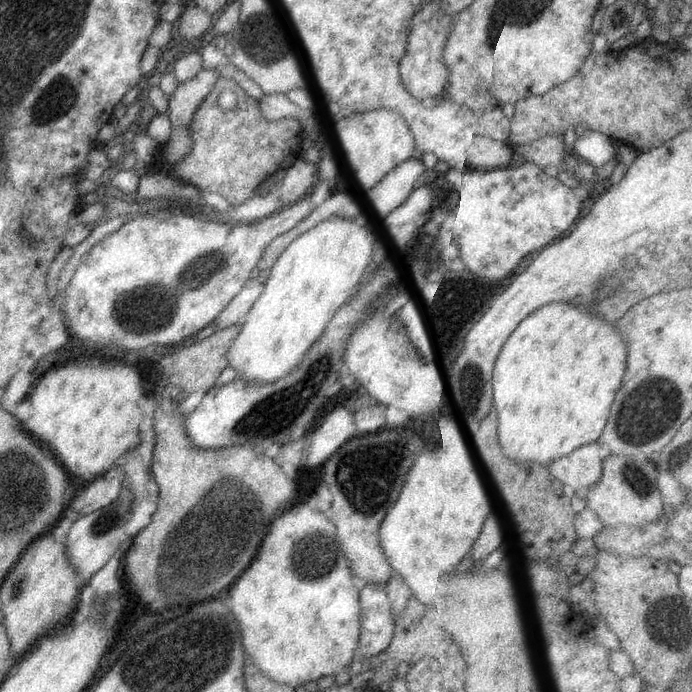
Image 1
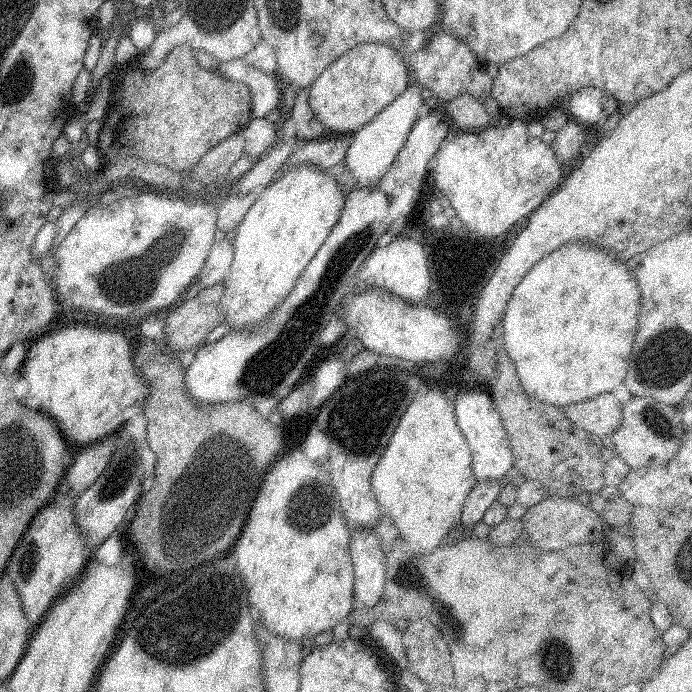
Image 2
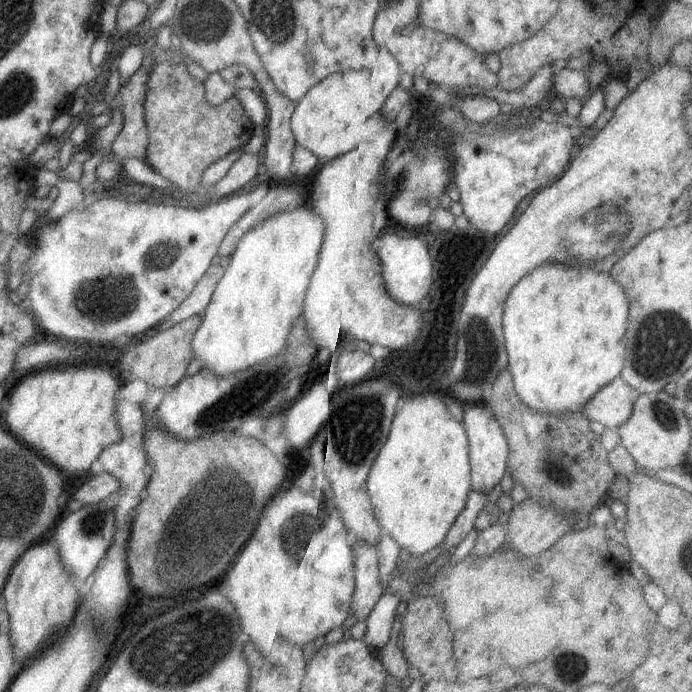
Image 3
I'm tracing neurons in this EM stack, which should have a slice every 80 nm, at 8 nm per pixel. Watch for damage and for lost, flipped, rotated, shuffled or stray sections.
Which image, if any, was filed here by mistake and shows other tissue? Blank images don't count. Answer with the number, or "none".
none

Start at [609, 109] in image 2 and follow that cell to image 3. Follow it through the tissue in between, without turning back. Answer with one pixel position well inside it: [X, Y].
[570, 84]

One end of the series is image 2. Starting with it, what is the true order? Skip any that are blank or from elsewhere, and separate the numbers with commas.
2, 1, 3

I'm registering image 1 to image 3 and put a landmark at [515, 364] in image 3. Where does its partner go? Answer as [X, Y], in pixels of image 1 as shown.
[497, 418]

